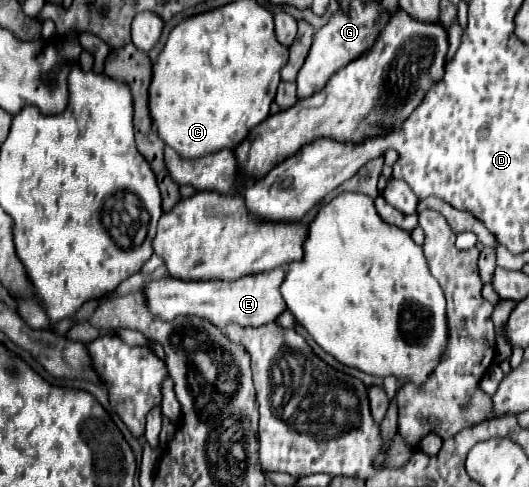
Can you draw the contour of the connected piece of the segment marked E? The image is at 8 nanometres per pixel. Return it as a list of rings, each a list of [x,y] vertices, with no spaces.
[[[275,268],[273,272],[261,272],[253,276],[243,276],[239,280],[177,280],[171,274],[149,282],[143,290],[147,308],[153,316],[161,320],[175,320],[177,316],[199,316],[219,330],[229,324],[237,326],[263,326],[275,322],[285,310],[285,302],[279,294],[279,286],[285,278],[285,268]]]

